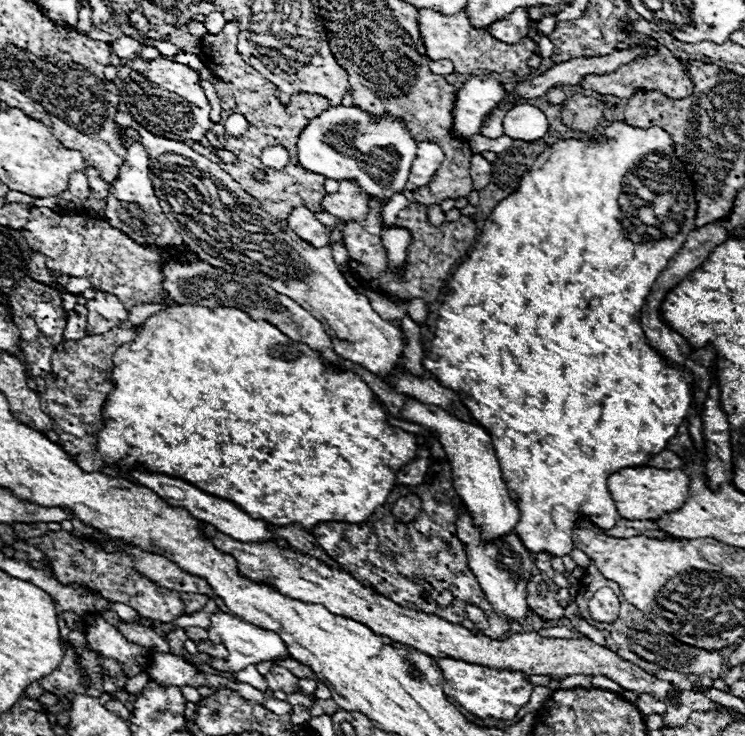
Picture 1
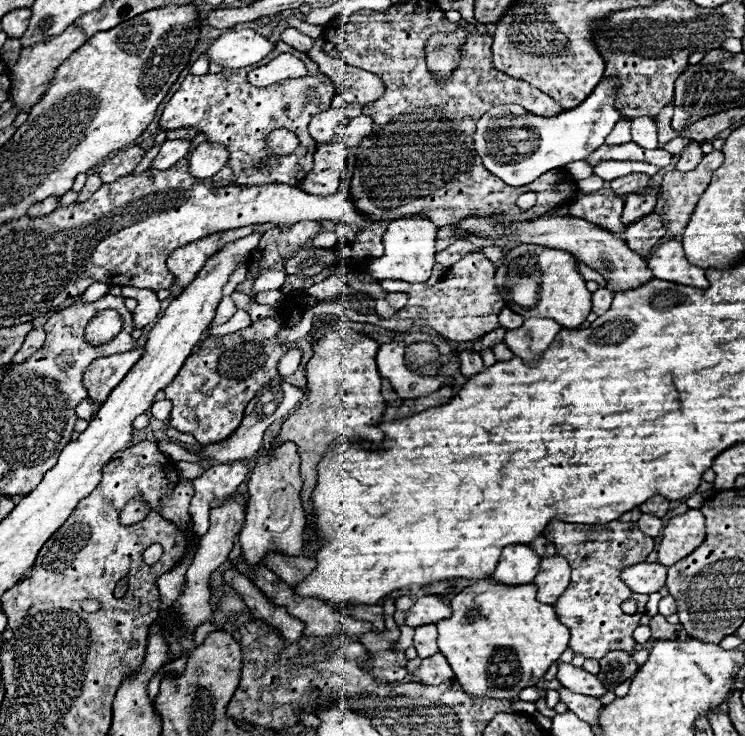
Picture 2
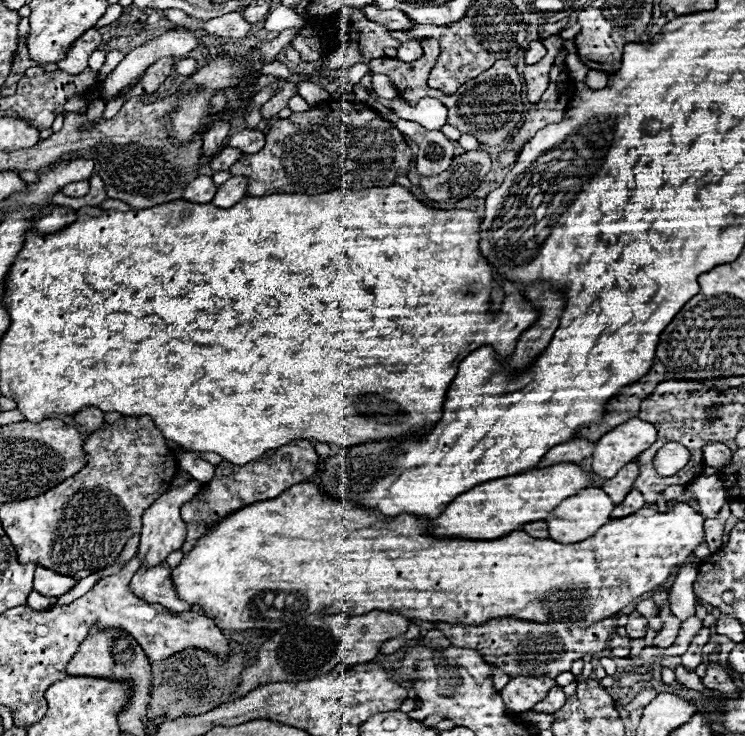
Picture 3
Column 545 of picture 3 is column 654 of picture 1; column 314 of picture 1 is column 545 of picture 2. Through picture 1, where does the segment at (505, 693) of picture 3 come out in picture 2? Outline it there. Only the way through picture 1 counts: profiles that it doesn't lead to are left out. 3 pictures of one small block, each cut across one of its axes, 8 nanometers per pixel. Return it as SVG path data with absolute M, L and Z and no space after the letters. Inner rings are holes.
M562 556L542 558L540 572L534 578L534 584L538 588L538 600L542 604L554 604L560 594L568 588L570 582L570 566Z

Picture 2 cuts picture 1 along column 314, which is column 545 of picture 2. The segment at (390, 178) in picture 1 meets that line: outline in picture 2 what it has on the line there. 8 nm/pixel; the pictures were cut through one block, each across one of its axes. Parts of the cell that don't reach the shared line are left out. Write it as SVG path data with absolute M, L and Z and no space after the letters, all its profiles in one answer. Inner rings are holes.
M604 78L580 106L576 106L574 110L566 110L556 118L536 118L536 114L528 114L528 110L516 104L494 106L476 124L474 148L490 174L496 174L508 186L526 186L534 182L540 174L562 168L576 160L584 160L598 146L602 146L614 124L622 118L620 112L614 110L614 100L616 82L612 78ZM510 118L518 120L518 124L526 124L528 120L530 140L518 142L514 146L510 140L502 140L504 130L508 130L504 124L508 124Z

